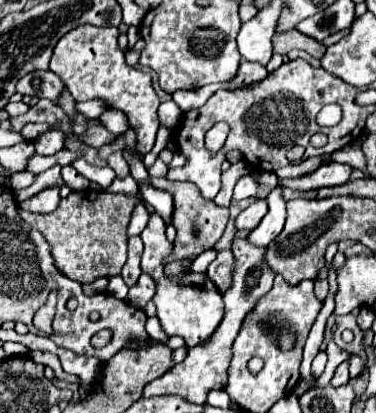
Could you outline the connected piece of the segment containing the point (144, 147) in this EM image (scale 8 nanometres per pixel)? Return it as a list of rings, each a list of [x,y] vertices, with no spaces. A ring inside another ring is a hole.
[[[80,25],[68,31],[54,47],[50,59],[50,71],[64,77],[70,95],[76,101],[102,99],[110,109],[126,113],[130,129],[136,131],[136,151],[144,157],[152,151],[158,131],[158,105],[160,99],[152,89],[152,77],[140,69],[128,67],[124,61],[124,51],[118,47],[118,27],[94,27]]]

